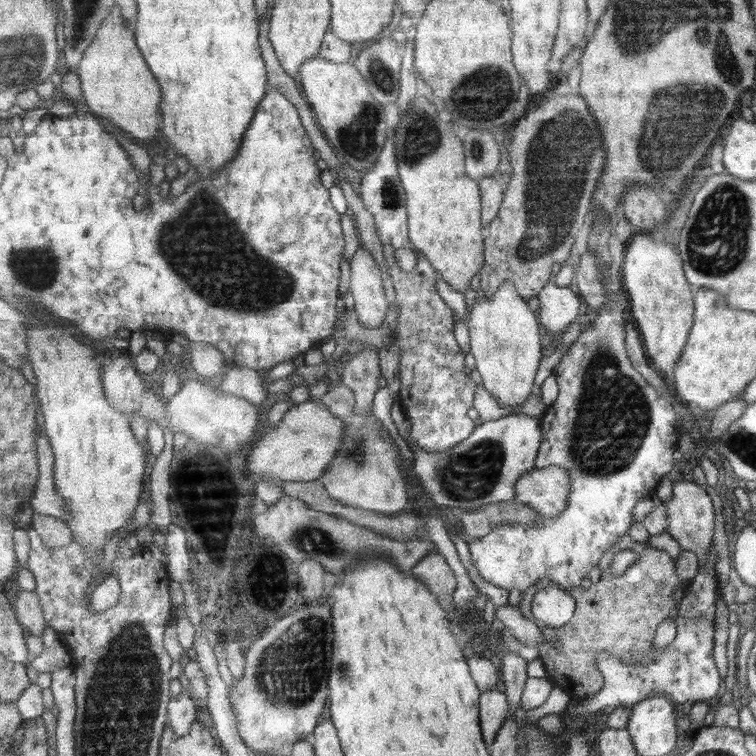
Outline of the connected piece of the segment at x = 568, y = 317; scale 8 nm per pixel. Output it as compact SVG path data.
M552 280L537 297L540 306L538 318L543 327L545 341L563 337L579 314L586 312L585 308L581 308L583 301L579 294Z

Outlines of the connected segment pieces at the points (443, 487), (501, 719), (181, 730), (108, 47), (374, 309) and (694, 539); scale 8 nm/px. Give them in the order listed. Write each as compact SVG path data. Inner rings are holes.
M397 399L391 407L391 417L399 434L413 452L417 480L440 508L479 510L491 502L516 500L516 484L523 475L536 468L544 438L543 419L523 413L511 413L500 419L484 421L467 440L452 449L445 452L425 452L410 439L412 424Z
M496 689L481 692L480 725L487 745L495 743L495 738L505 724L507 716L509 716L509 700L503 692Z
M190 690L182 692L172 698L168 704L168 722L177 735L183 737L191 731L191 727L197 720L197 708L199 700L195 700Z
M116 5L104 20L97 38L87 49L77 71L85 104L98 117L104 117L132 138L151 140L162 128L162 90L139 50L133 22L126 22Z
M360 244L350 262L350 289L359 323L367 329L381 326L389 312L381 270L371 252Z
M677 481L672 484L671 498L661 502L666 510L664 532L677 541L681 550L695 553L697 565L708 558L711 535L713 534L713 507L707 493L694 481Z

